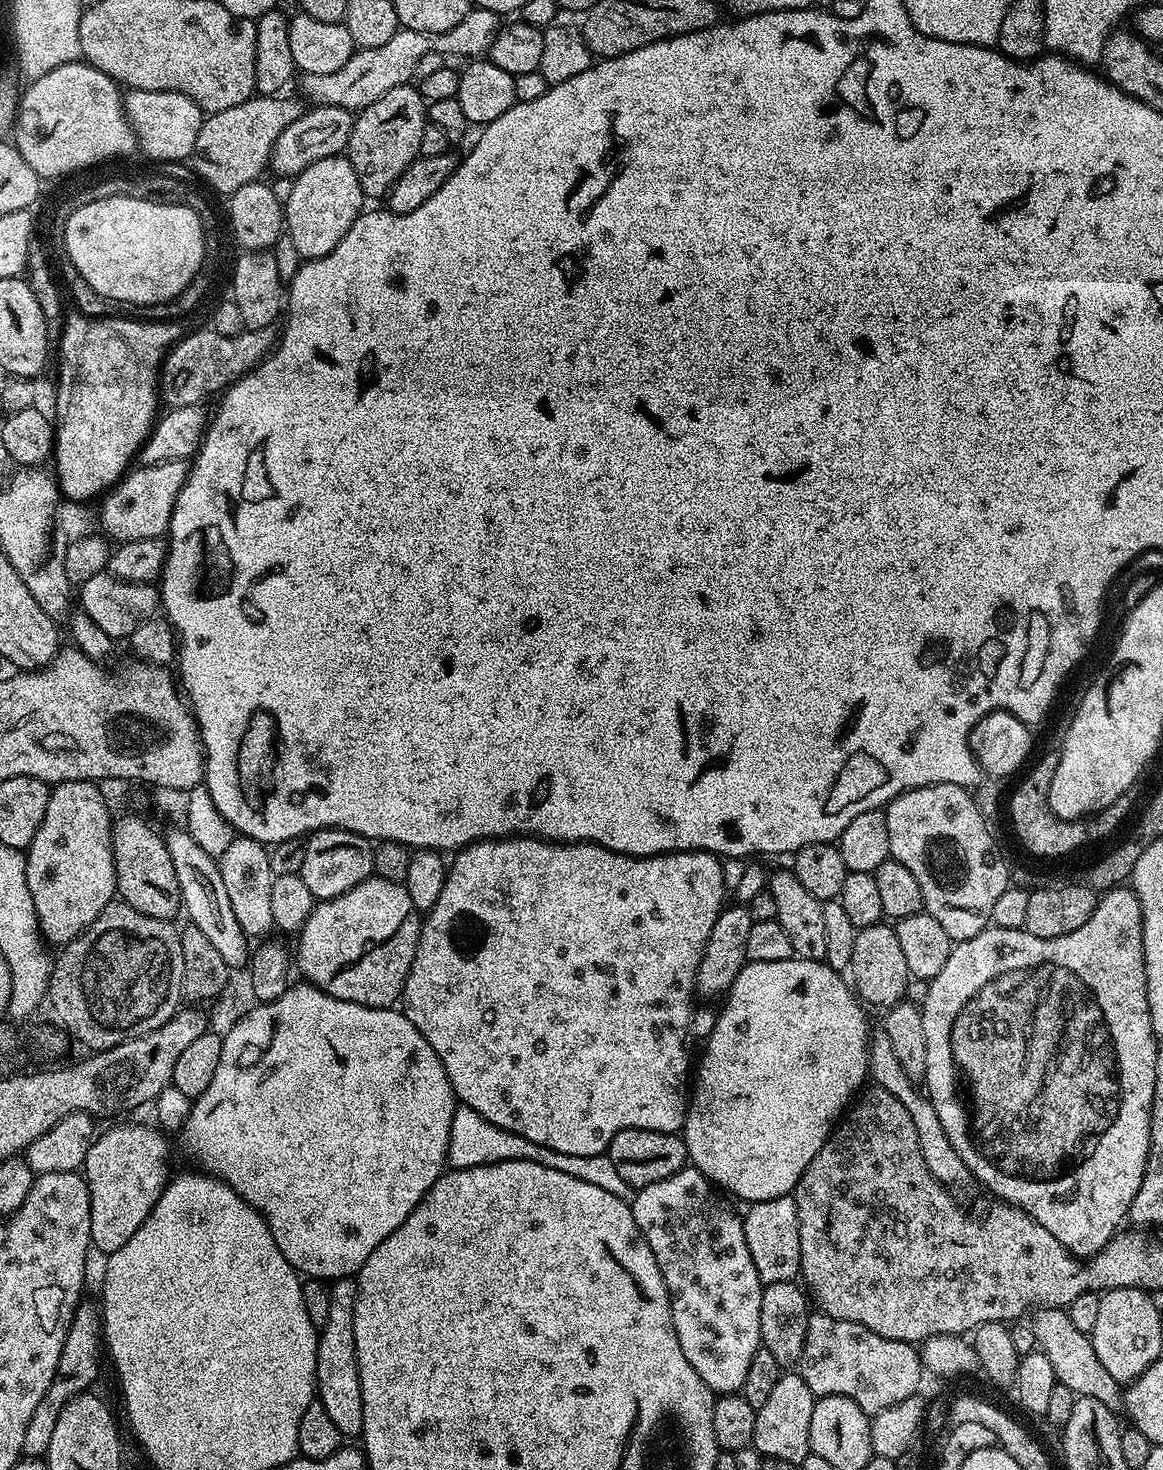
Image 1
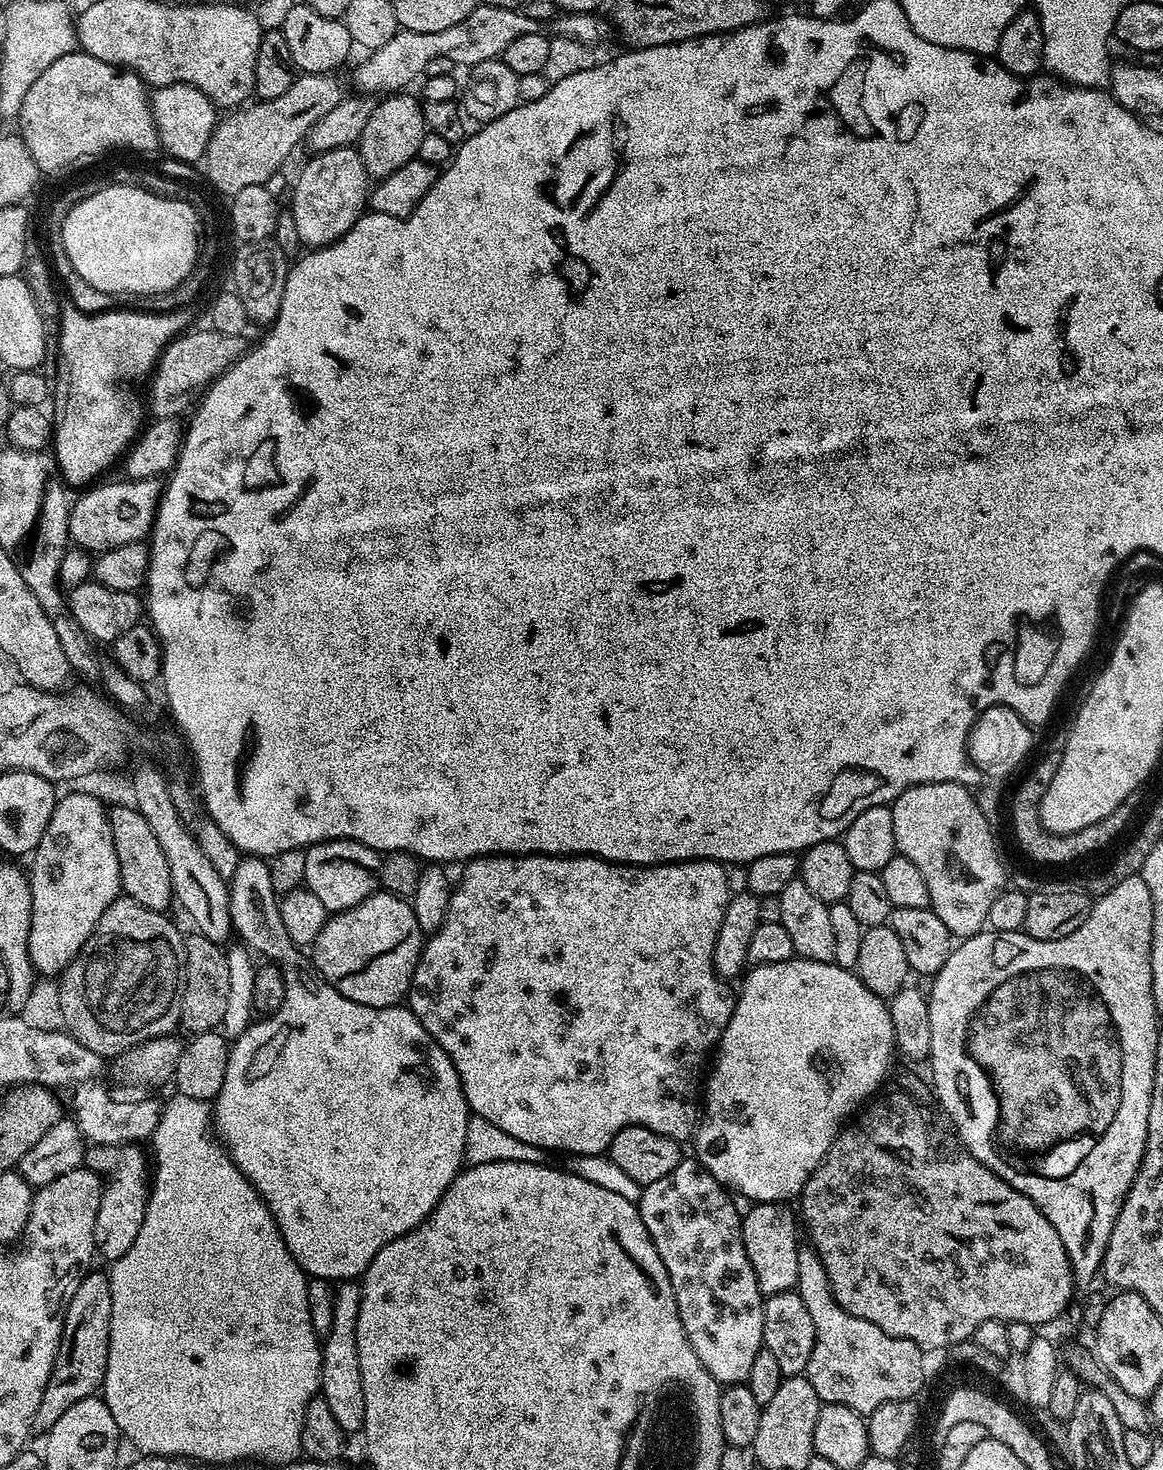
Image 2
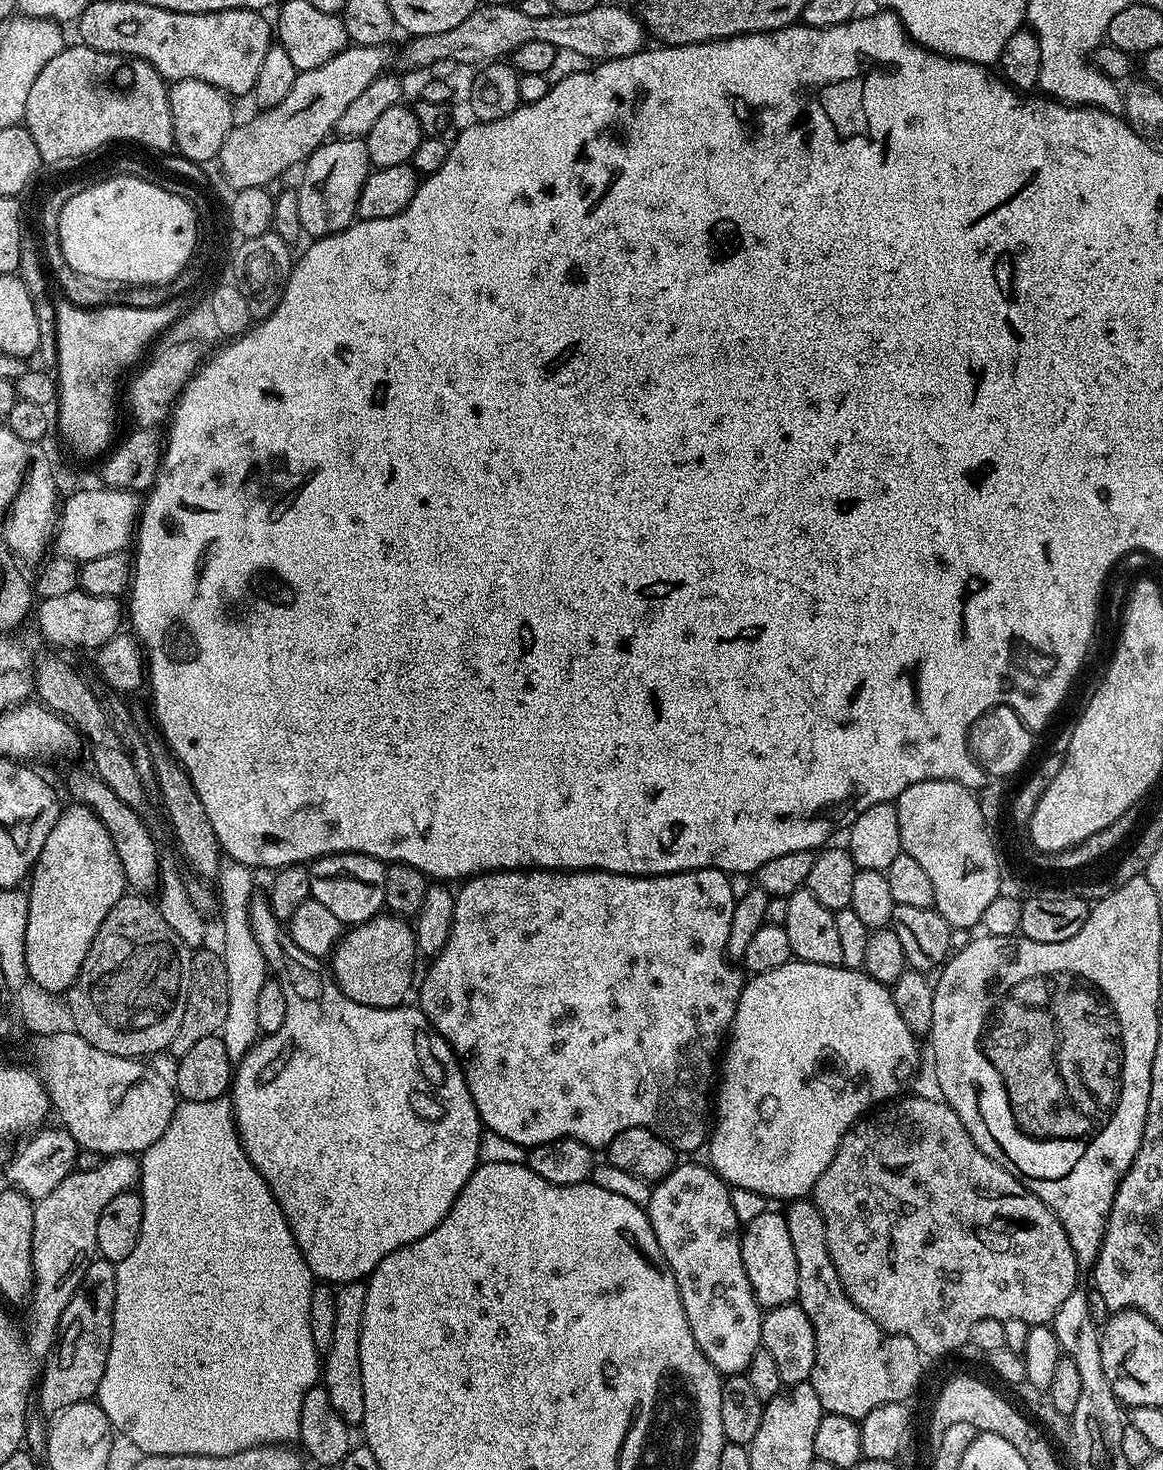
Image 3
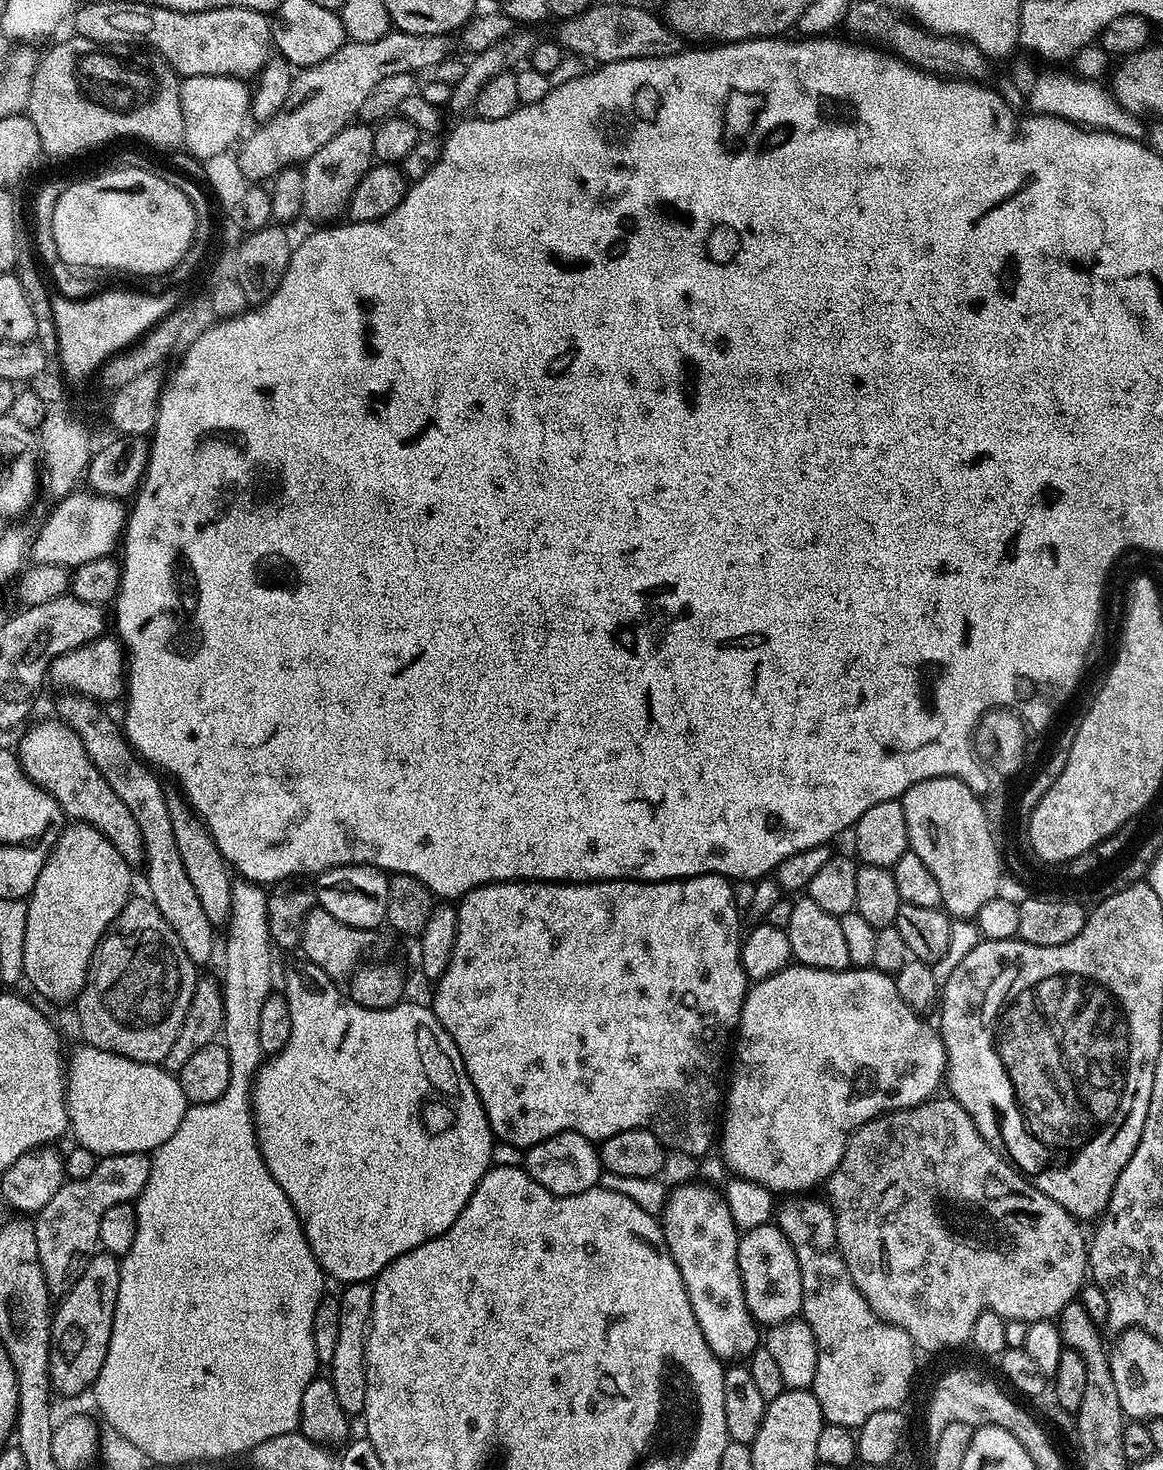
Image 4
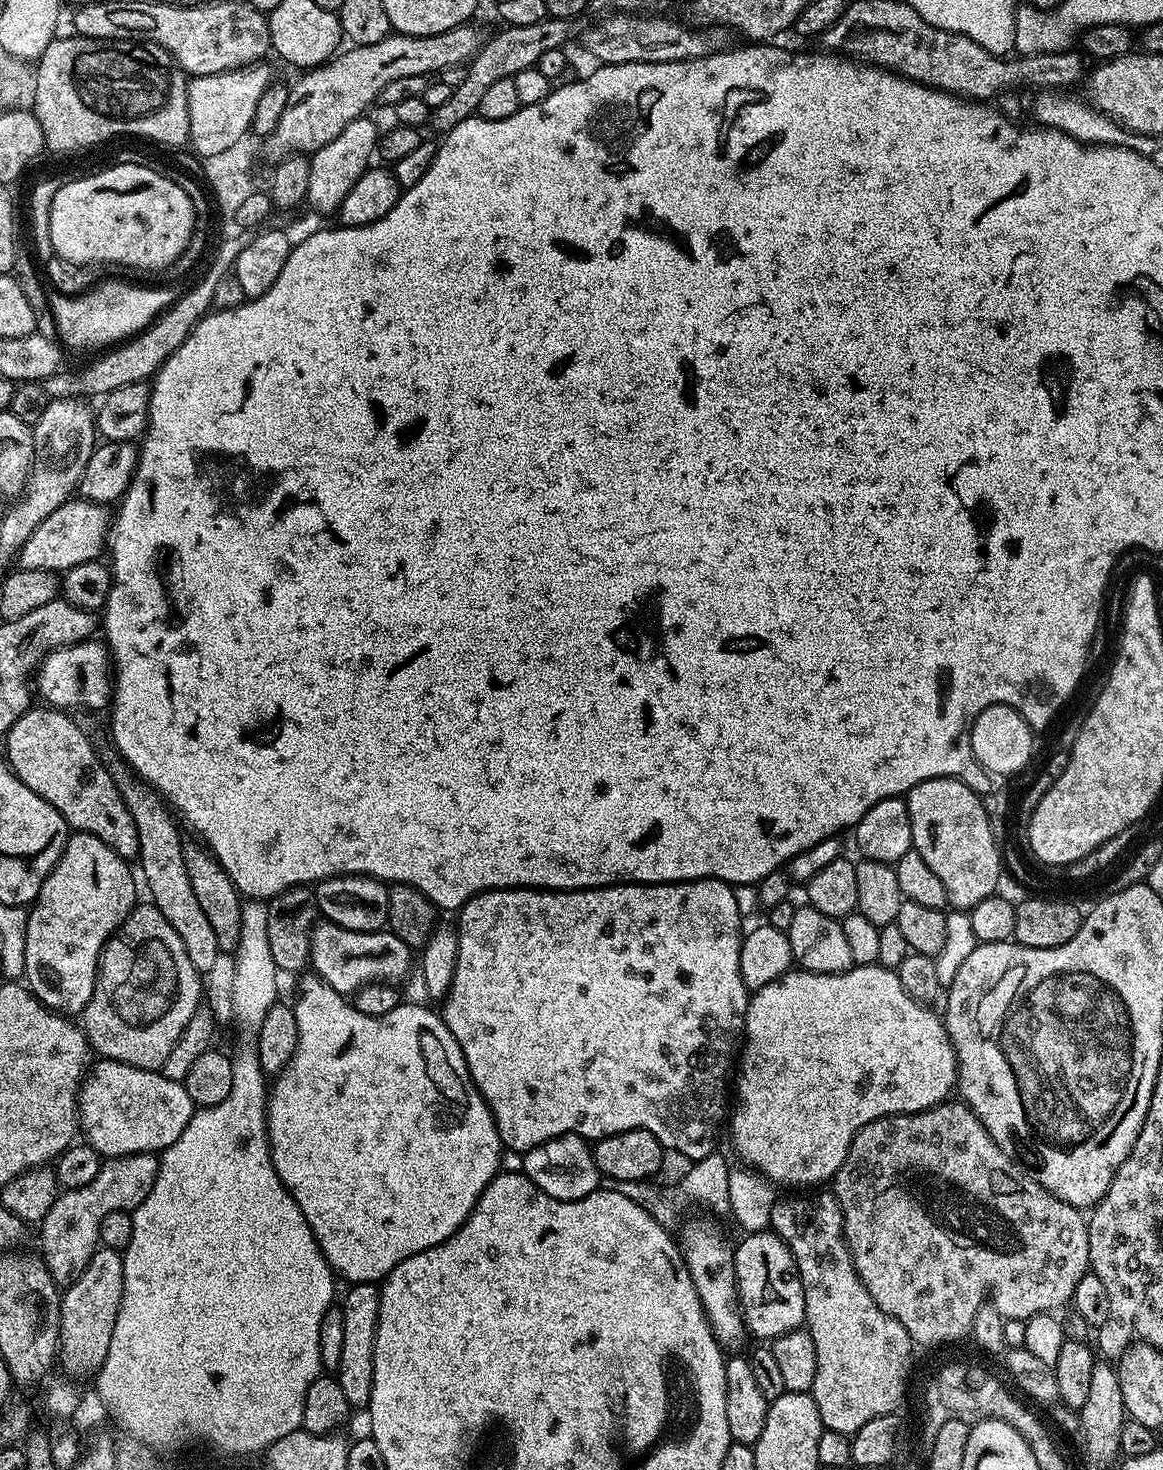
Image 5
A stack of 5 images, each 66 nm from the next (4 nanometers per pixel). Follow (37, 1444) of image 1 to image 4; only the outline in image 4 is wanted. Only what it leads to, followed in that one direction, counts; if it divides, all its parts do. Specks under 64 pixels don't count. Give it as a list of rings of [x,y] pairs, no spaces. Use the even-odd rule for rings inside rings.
[[[97,1251],[90,1258],[86,1270],[74,1282],[74,1286],[55,1305],[52,1317],[52,1351],[48,1354],[48,1379],[57,1393],[64,1396],[76,1396],[95,1385],[98,1374],[102,1370],[102,1362],[106,1362],[106,1354],[110,1346],[110,1334],[114,1326],[114,1306],[118,1302],[118,1282],[120,1281],[120,1260],[113,1253]]]

